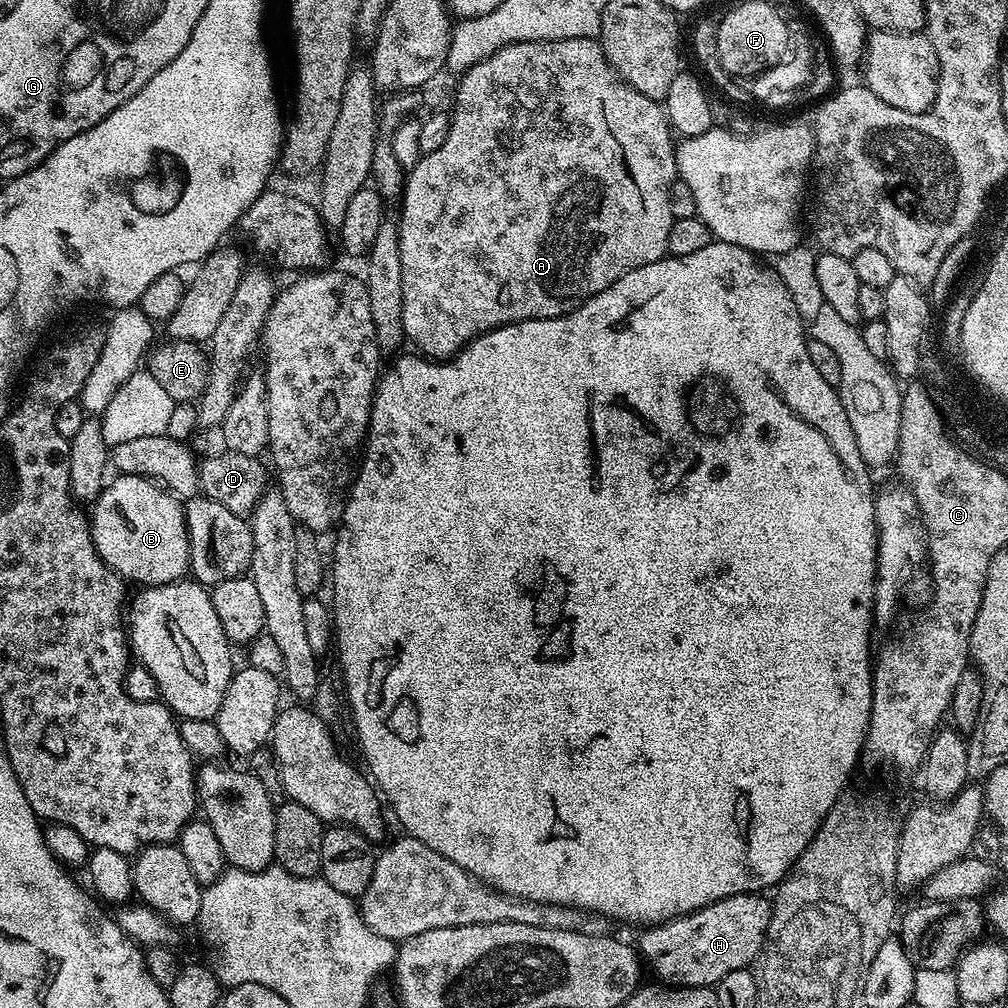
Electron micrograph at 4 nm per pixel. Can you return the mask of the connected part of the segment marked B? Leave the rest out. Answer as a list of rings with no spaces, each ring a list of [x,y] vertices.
[[[117,475],[115,479],[103,485],[91,505],[92,541],[100,559],[125,581],[137,580],[140,586],[185,579],[190,568],[190,542],[184,504],[147,476]]]

